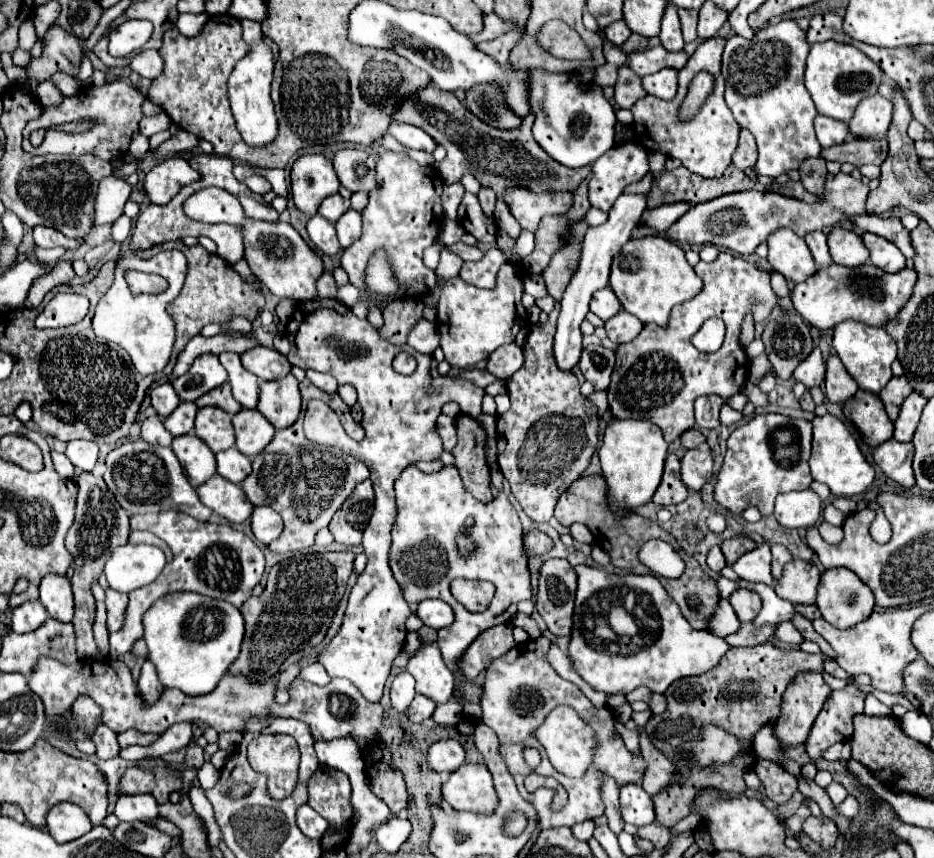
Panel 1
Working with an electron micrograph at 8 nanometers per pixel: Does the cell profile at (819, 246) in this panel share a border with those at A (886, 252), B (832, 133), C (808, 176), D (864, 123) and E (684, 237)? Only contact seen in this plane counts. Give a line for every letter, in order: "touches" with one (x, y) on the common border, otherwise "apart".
A: apart
B: apart
C: apart
D: apart
E: touches (813, 231)

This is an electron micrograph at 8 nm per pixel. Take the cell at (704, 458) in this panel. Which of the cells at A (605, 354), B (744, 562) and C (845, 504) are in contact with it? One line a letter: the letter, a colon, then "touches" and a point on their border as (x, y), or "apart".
A: apart
B: apart
C: apart

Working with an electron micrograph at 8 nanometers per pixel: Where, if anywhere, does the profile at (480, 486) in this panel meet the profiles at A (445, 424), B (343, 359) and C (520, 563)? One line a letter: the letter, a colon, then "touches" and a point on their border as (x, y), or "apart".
A: touches (456, 434)
B: touches (467, 414)
C: touches (465, 487)

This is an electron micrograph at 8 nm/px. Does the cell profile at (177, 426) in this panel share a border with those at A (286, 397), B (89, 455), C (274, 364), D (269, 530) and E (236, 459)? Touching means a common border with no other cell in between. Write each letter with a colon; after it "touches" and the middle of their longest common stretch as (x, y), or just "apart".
A: apart
B: apart
C: apart
D: apart
E: apart

